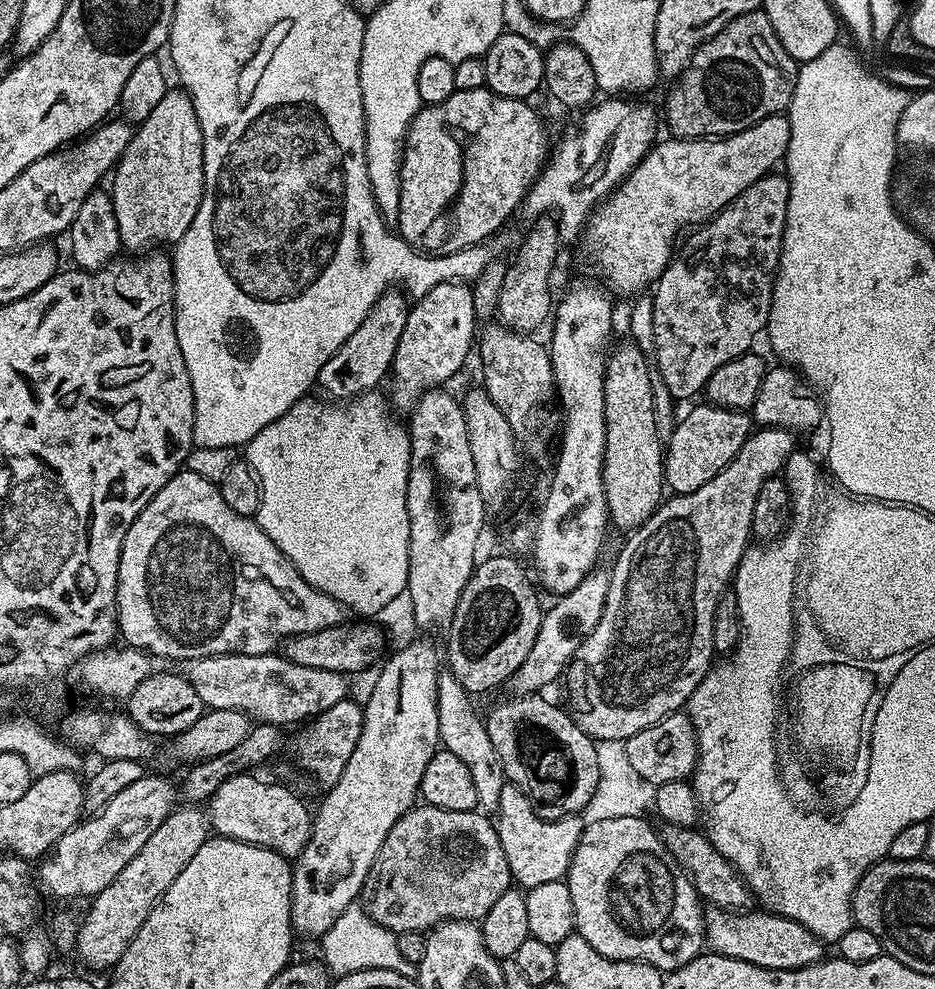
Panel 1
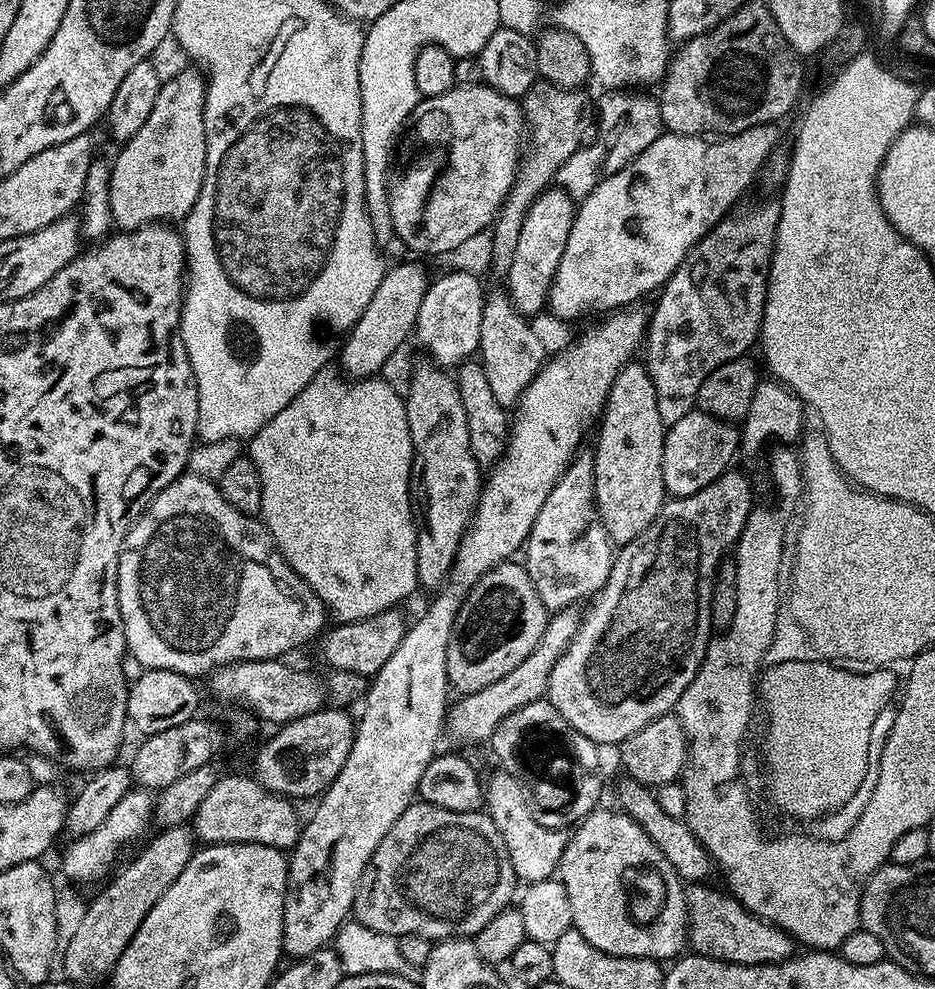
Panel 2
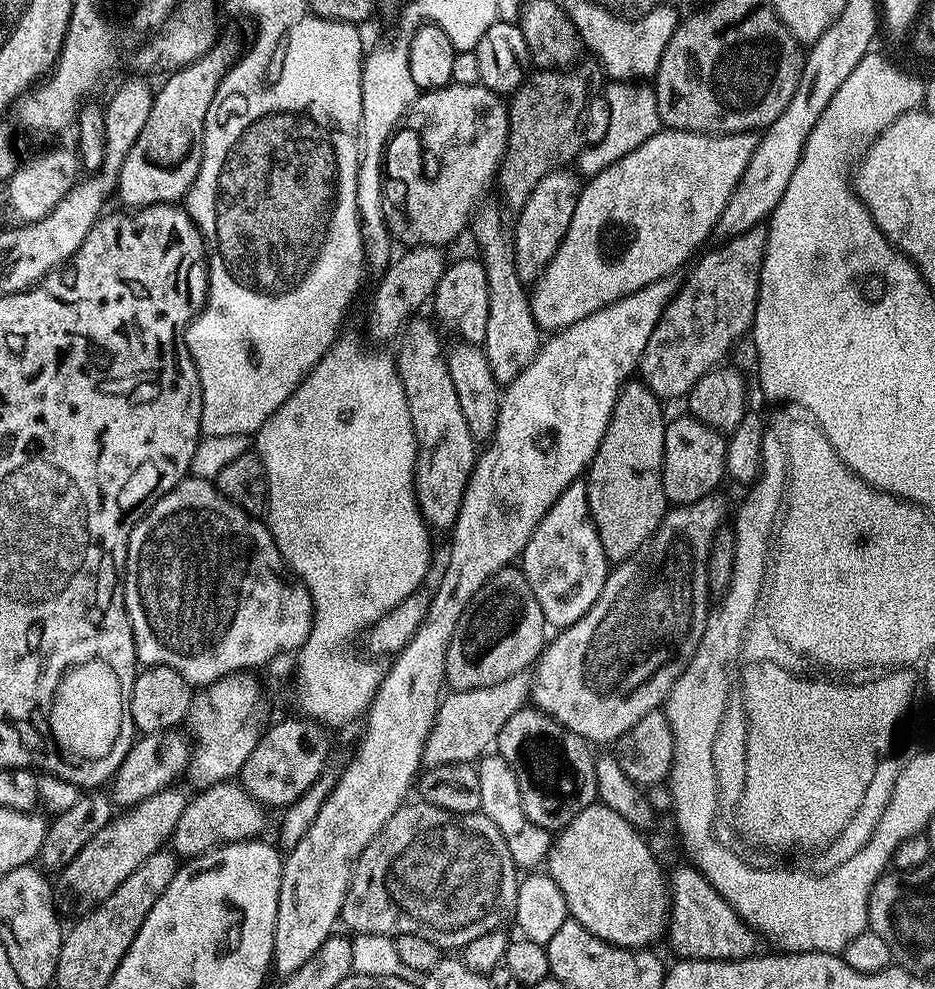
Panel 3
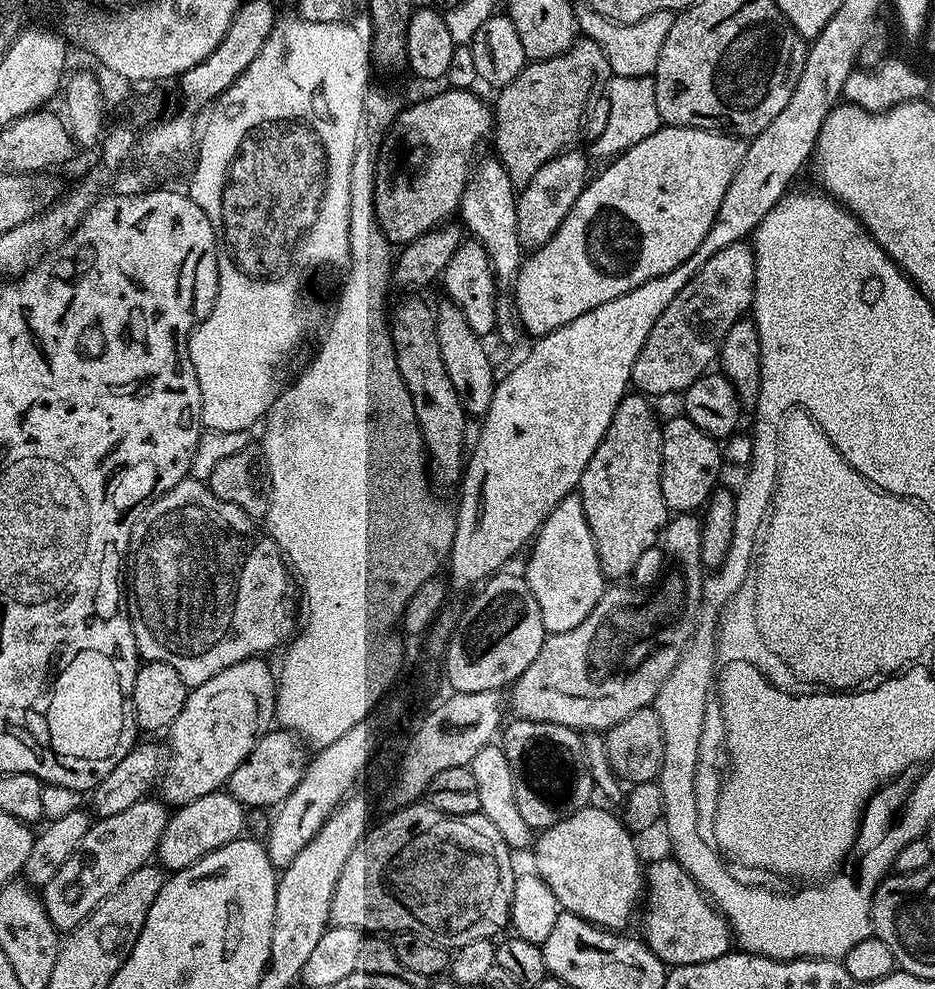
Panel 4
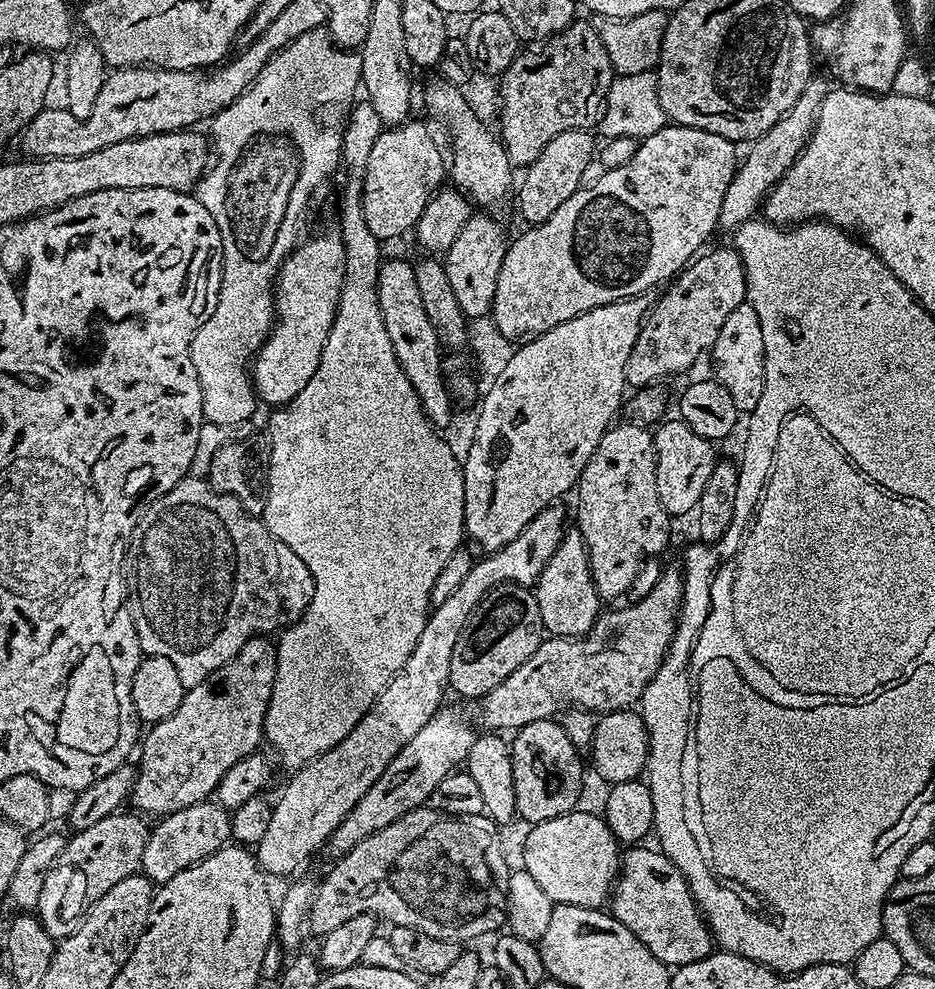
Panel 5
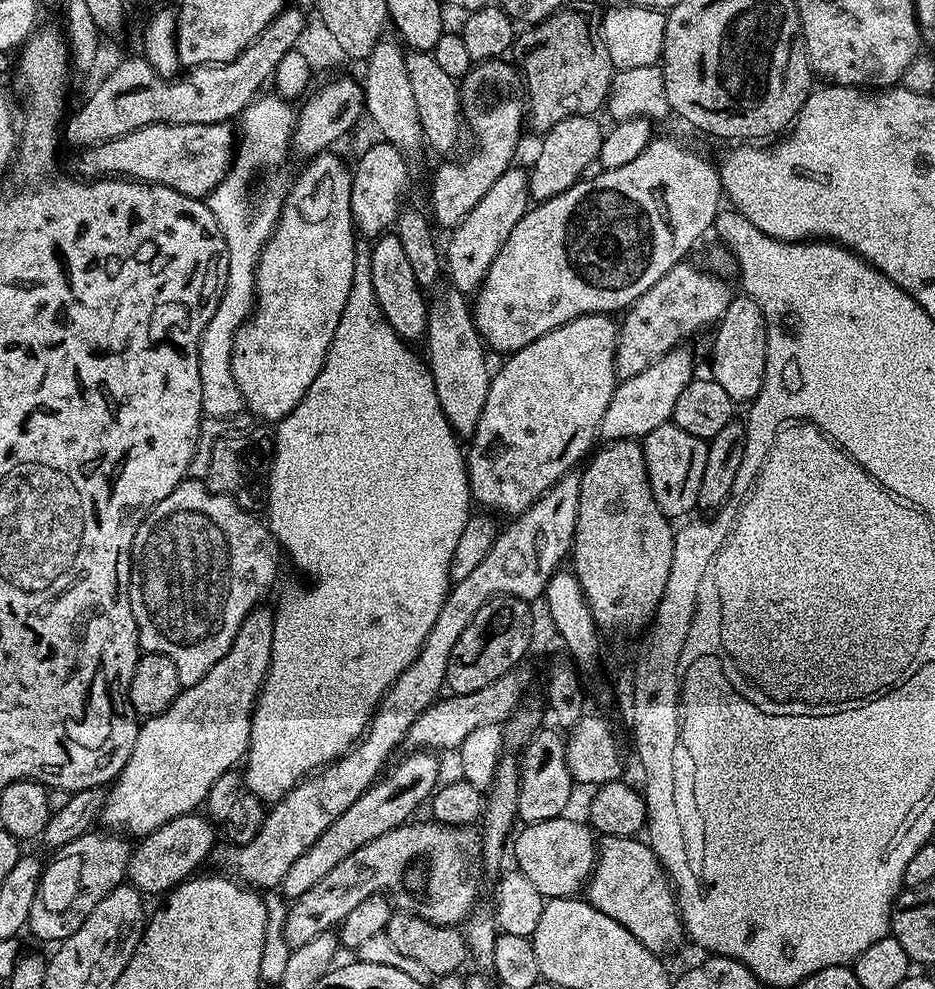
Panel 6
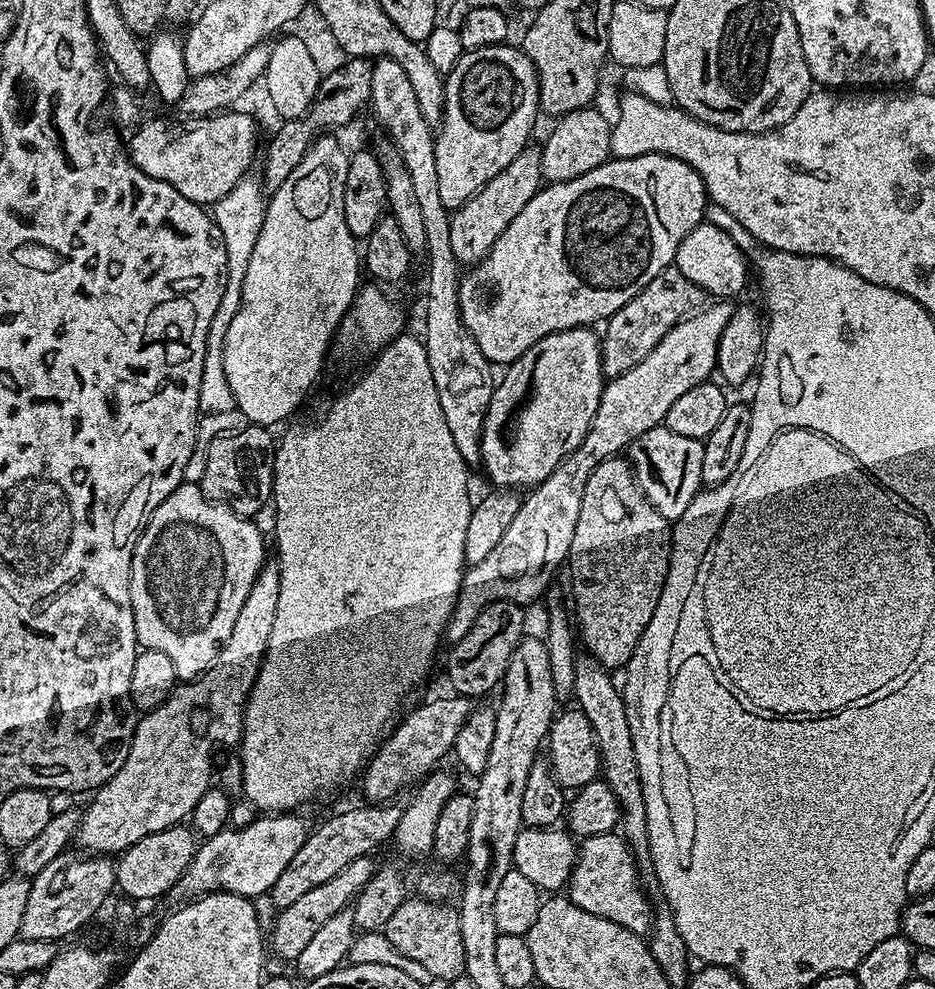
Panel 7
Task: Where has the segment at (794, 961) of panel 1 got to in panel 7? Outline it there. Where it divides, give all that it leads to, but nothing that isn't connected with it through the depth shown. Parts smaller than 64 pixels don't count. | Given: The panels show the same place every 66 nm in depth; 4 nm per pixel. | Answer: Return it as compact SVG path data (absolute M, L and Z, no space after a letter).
M619 831L585 836L579 841L566 895L582 910L598 914L598 918L610 918L610 922L618 922L618 926L630 930L635 936L647 937L652 927L653 905L648 905L644 897L646 892L636 868L636 859Z

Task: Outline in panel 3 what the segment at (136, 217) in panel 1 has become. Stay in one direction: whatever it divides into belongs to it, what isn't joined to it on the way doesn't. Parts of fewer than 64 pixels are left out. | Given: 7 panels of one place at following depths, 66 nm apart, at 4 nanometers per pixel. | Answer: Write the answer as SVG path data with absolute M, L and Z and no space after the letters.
M236 36L217 39L211 50L202 54L194 62L177 68L163 77L164 85L155 89L150 106L150 118L146 118L146 126L142 126L142 134L138 134L138 142L130 146L130 154L122 162L120 177L116 182L116 192L125 209L135 210L154 206L155 204L176 204L188 195L190 186L198 178L198 170L202 166L202 150L204 149L204 123L206 110L210 110L210 102L214 102L214 94L222 82L222 78L232 69L233 64L242 55L242 44Z

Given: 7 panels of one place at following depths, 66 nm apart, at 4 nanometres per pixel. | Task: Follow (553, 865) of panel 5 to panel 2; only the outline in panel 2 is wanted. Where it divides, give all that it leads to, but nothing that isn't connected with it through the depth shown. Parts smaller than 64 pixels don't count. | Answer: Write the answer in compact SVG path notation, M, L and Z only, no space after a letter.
M597 810L571 829L566 850L558 869L558 879L570 897L572 928L586 938L590 946L611 956L633 956L657 962L671 961L688 944L688 897L685 881L666 862L662 850L650 842L650 834L623 811Z

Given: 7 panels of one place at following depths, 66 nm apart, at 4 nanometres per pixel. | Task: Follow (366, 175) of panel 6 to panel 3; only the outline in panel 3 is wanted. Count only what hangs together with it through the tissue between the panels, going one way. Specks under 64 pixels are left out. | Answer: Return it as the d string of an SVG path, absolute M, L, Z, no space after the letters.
M478 83L474 86L462 86L461 84L447 84L444 88L435 88L429 92L421 91L416 101L409 106L408 112L400 121L395 132L392 133L391 141L384 153L386 175L382 186L382 210L388 223L388 229L392 231L393 237L400 240L404 246L419 246L430 244L433 246L445 246L451 240L456 240L460 235L465 235L474 213L481 207L484 195L488 187L493 187L500 171L500 165L504 162L504 151L508 149L508 105L505 97L498 92L491 92L485 84Z

